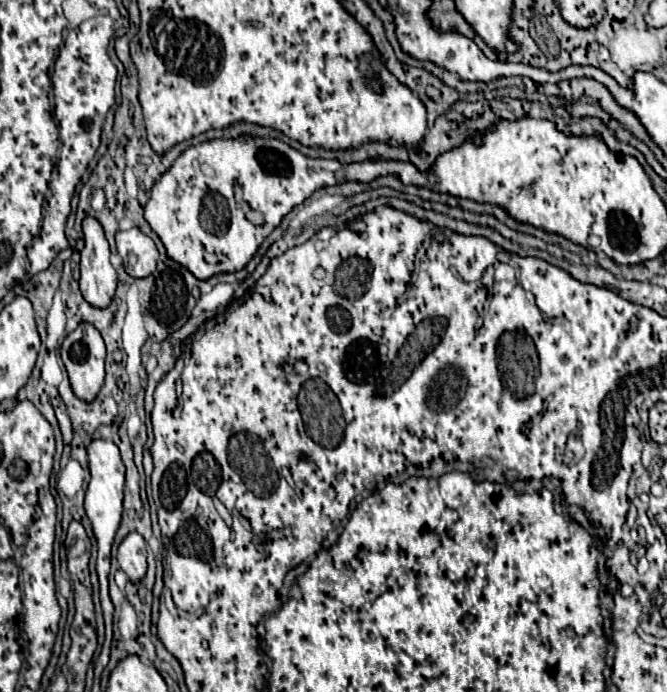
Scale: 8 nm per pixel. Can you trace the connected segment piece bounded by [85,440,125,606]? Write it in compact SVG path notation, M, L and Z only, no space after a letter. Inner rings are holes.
M93 440L87 446L87 456L89 456L89 470L91 470L91 480L89 480L89 488L85 494L85 510L87 516L91 520L93 526L93 534L97 538L97 546L99 546L99 566L97 572L101 576L101 604L103 606L113 606L109 596L107 596L107 586L105 586L105 576L109 572L109 556L111 556L111 546L115 540L115 532L121 524L121 516L123 516L123 488L125 488L125 466L121 462L119 456L119 448L115 446L115 442L111 440Z

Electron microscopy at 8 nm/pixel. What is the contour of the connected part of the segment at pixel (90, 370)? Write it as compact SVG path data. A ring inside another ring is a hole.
M79 324L61 344L61 360L69 374L73 394L93 402L105 380L105 344L91 324Z

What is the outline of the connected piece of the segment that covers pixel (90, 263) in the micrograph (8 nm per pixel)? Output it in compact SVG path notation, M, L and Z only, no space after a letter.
M87 216L83 220L85 248L81 252L81 294L93 308L107 308L117 288L117 272L109 262L109 244L101 224Z

